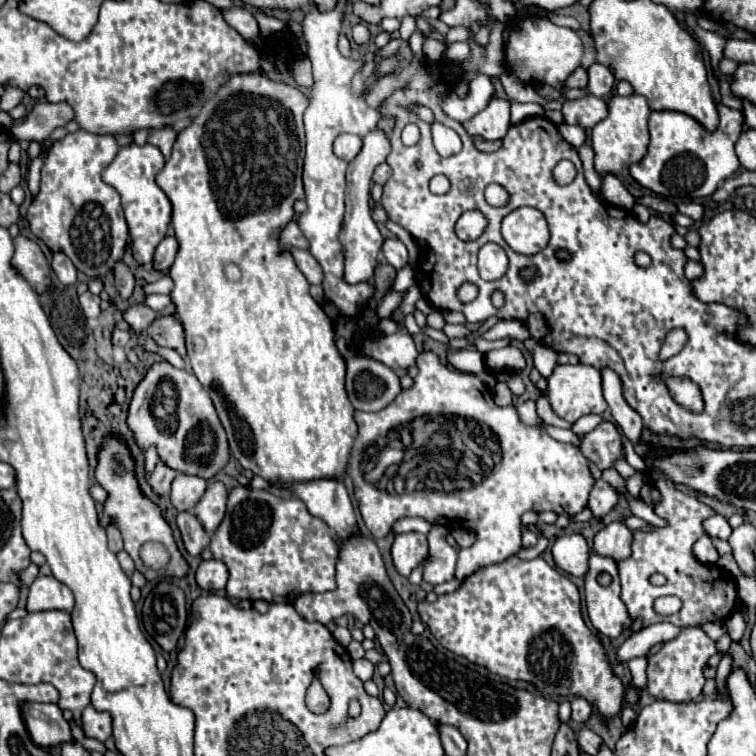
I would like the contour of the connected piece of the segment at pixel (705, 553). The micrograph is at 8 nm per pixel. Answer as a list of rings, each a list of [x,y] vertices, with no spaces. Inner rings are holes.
[[[704,535],[704,537],[700,537],[700,539],[696,541],[694,553],[696,553],[696,555],[700,557],[700,561],[704,561],[704,563],[716,563],[716,561],[718,561],[718,551],[716,551],[716,547],[712,545],[712,539],[710,539],[708,535]]]

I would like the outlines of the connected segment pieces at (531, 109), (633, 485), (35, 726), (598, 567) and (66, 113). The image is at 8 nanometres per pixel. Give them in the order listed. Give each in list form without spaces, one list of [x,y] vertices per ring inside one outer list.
[[[510,101],[510,109],[514,111],[514,117],[510,119],[512,125],[516,125],[516,123],[520,123],[526,117],[532,117],[532,115],[536,115],[536,117],[544,115],[544,109],[540,105],[536,105],[536,103],[516,103],[516,101]]]
[[[636,471],[638,474],[634,474],[628,481],[626,481],[626,487],[628,487],[628,491],[630,491],[630,495],[634,495],[634,497],[640,497],[640,489],[644,484],[643,476],[640,474],[640,471]]]
[[[26,703],[24,721],[32,741],[40,747],[52,747],[72,739],[70,725],[56,703]]]
[[[592,551],[592,571],[588,569],[586,577],[586,609],[588,609],[588,617],[590,617],[590,623],[592,627],[604,635],[604,637],[610,637],[610,639],[616,639],[630,623],[630,615],[620,599],[620,581],[618,581],[618,565],[612,561],[612,559],[606,559],[606,557],[600,557],[598,553]]]
[[[36,103],[34,109],[26,115],[22,123],[16,123],[10,129],[10,135],[20,141],[44,141],[56,127],[64,127],[74,119],[74,111],[68,103]]]

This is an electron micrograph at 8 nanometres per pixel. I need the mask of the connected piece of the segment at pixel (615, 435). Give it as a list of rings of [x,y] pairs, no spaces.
[[[602,421],[594,431],[582,437],[580,451],[584,457],[594,461],[600,469],[608,469],[614,465],[618,457],[624,457],[624,447],[620,441],[620,433],[614,423]]]

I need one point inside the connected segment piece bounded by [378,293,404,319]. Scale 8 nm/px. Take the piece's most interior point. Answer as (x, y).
(390, 303)

